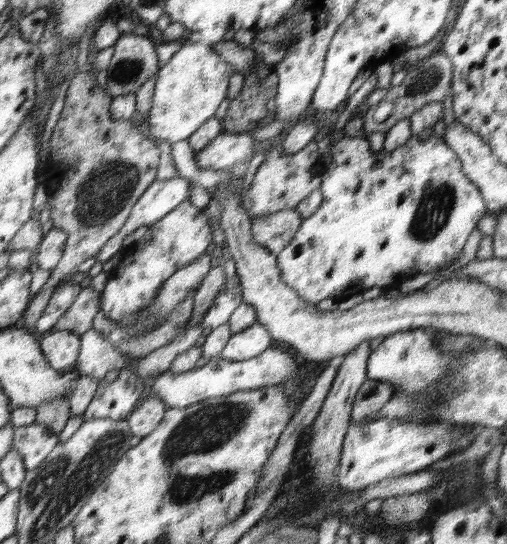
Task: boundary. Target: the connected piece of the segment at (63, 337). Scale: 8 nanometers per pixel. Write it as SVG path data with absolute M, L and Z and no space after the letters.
M50 330L41 334L44 353L49 363L59 371L74 371L78 369L82 351L82 335L71 330Z

